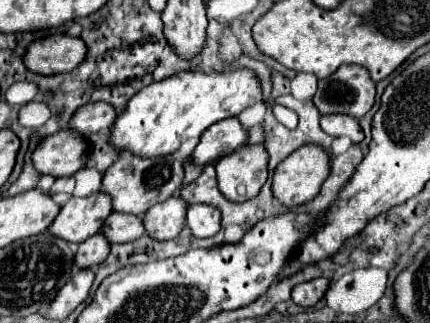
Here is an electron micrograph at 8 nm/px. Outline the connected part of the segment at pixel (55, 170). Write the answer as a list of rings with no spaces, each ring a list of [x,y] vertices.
[[[58,131],[44,137],[32,153],[34,169],[42,175],[74,175],[86,163],[86,141],[78,133]]]

